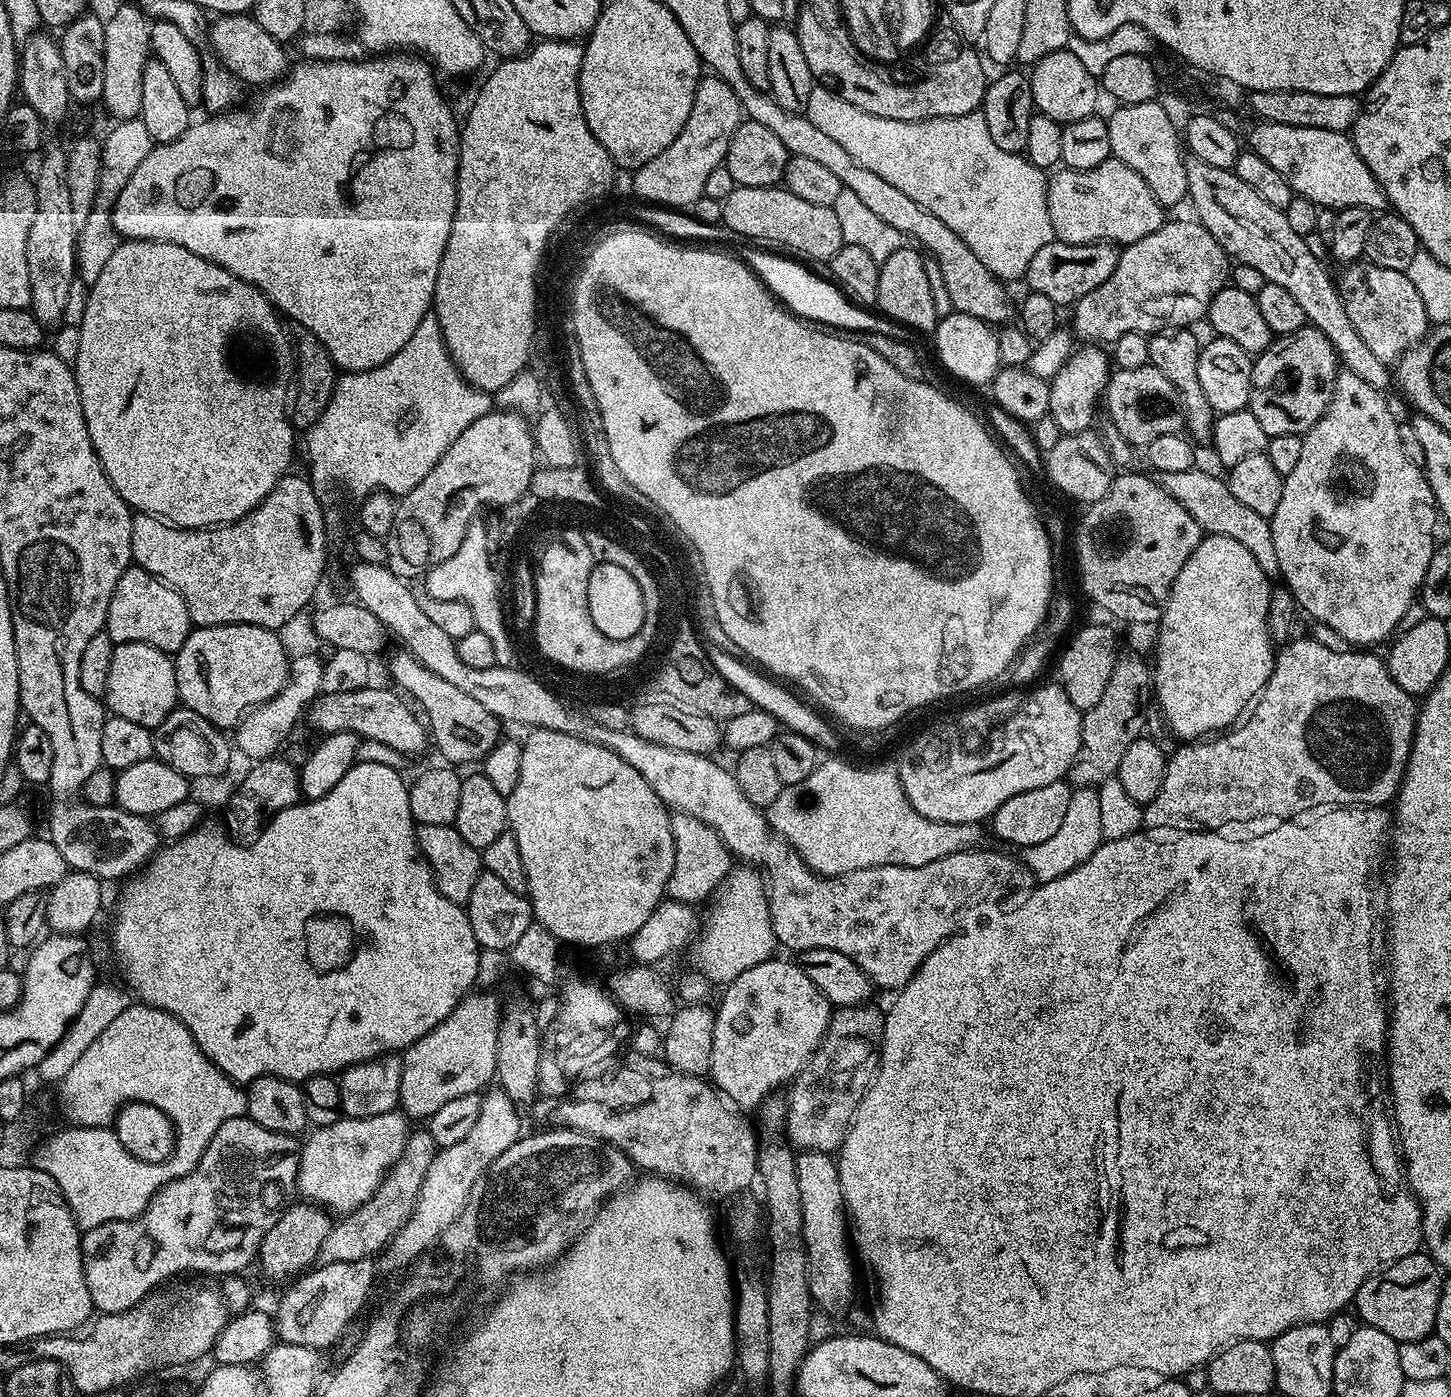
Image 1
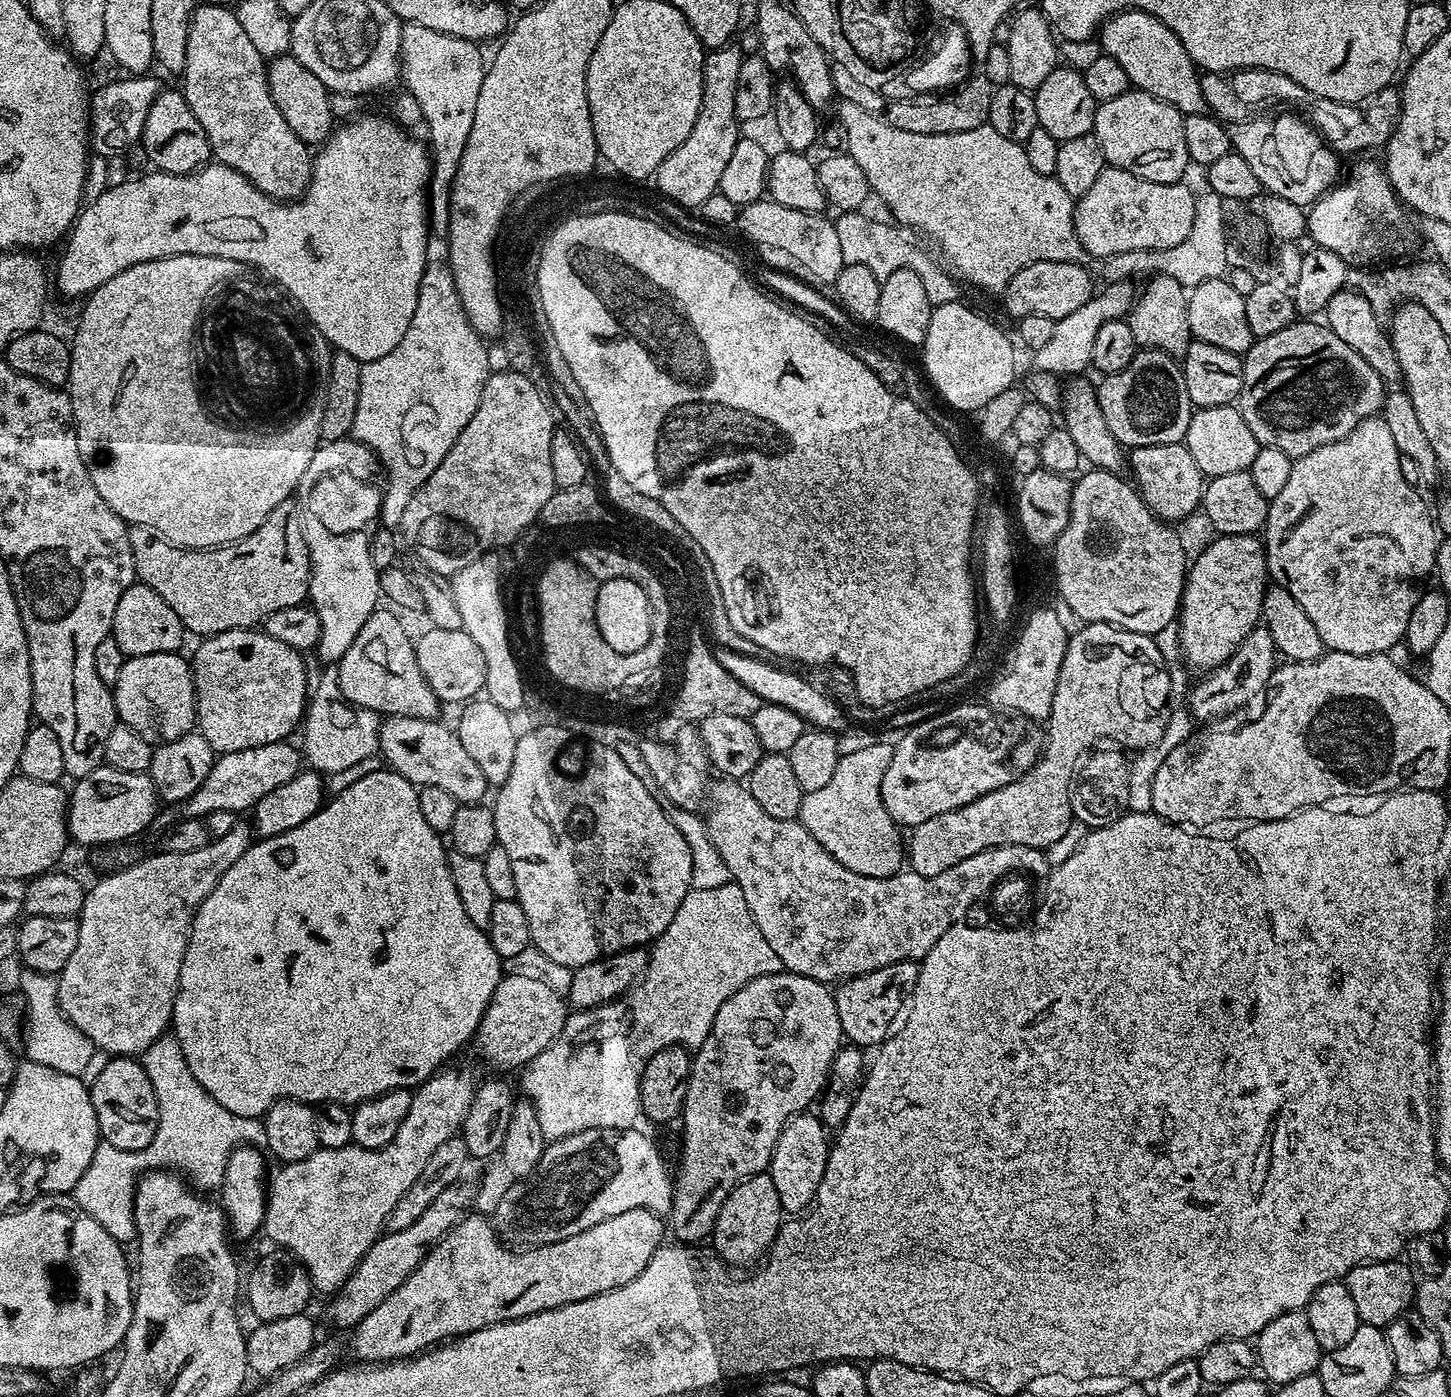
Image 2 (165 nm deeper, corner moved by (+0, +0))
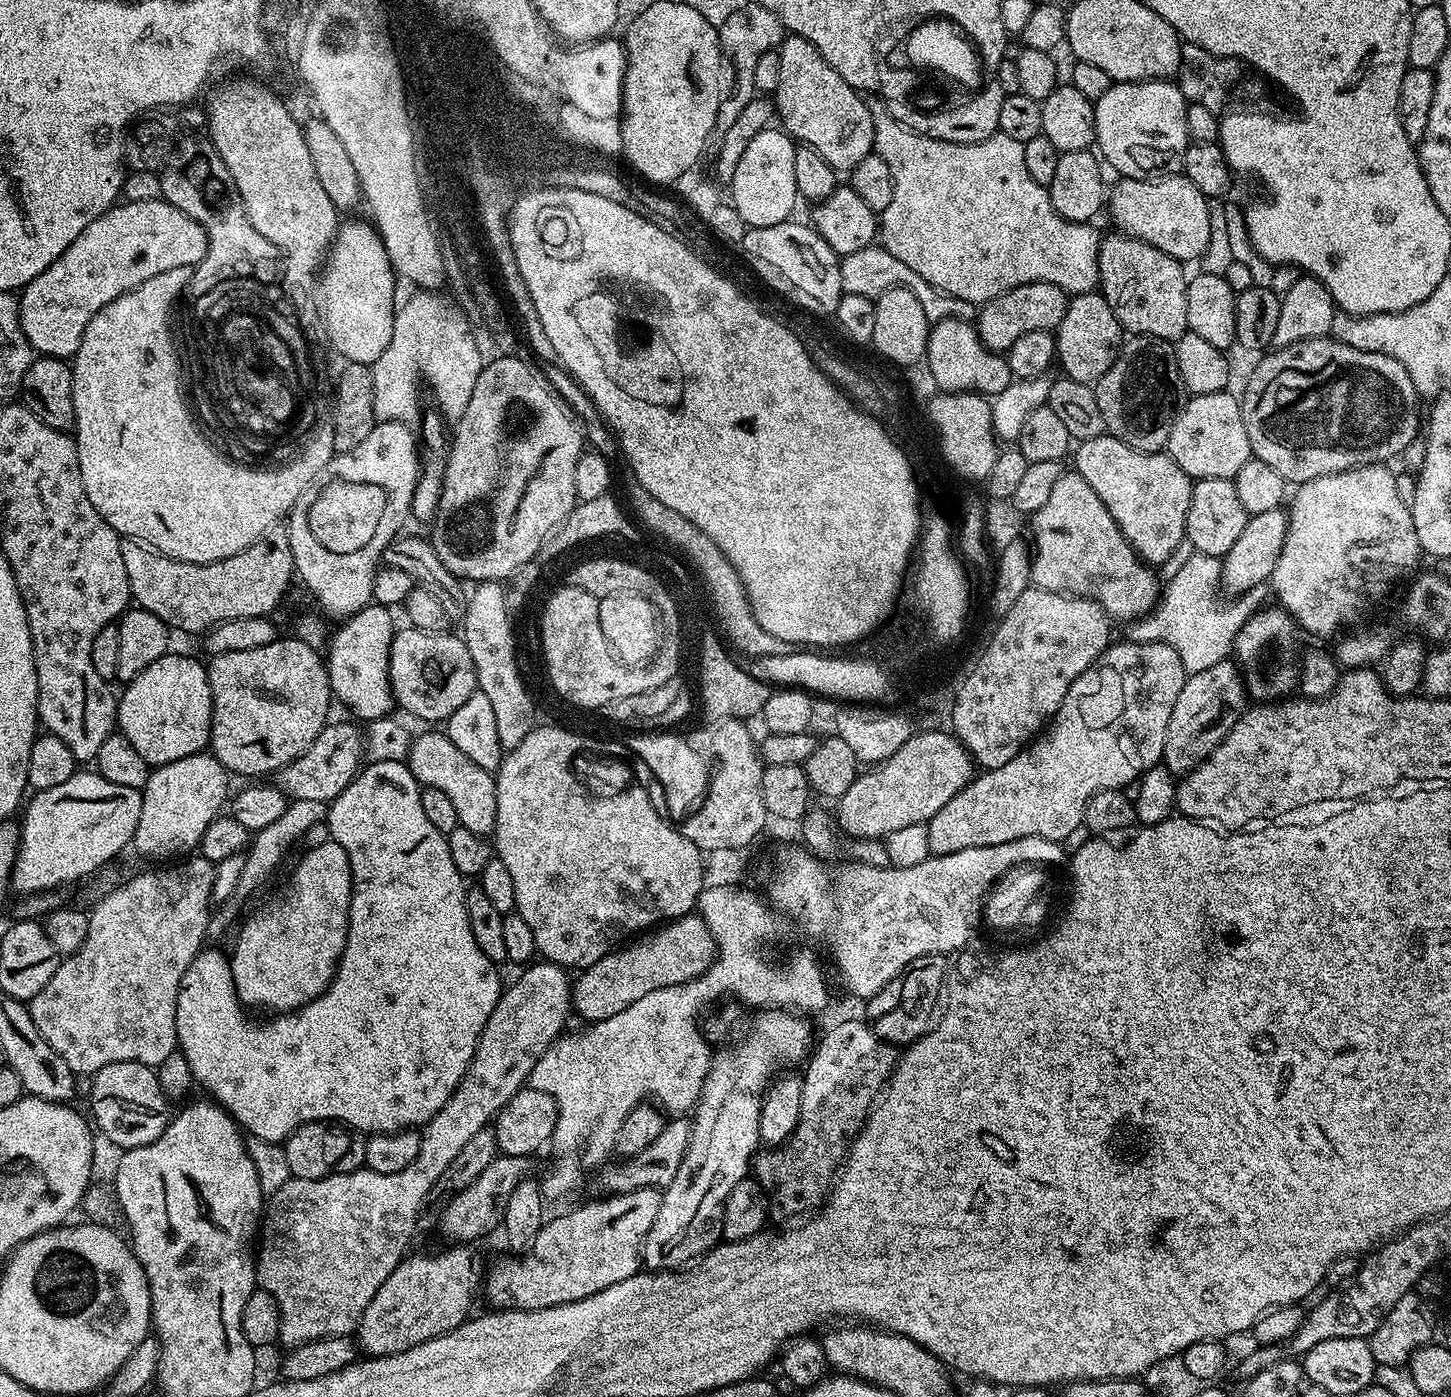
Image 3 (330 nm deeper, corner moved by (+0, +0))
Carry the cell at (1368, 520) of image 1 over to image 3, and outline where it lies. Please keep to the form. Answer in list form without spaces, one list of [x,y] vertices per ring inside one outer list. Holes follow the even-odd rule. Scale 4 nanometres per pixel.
[[[1363,464],[1360,468],[1314,478],[1295,489],[1292,508],[1287,509],[1288,529],[1282,554],[1278,554],[1270,585],[1275,599],[1280,599],[1279,607],[1291,614],[1305,633],[1332,636],[1339,628],[1358,623],[1387,598],[1388,591],[1399,580],[1407,581],[1417,571],[1415,568],[1422,559],[1418,530],[1414,530],[1411,507],[1398,498],[1395,475],[1388,468],[1391,467],[1384,464]]]

